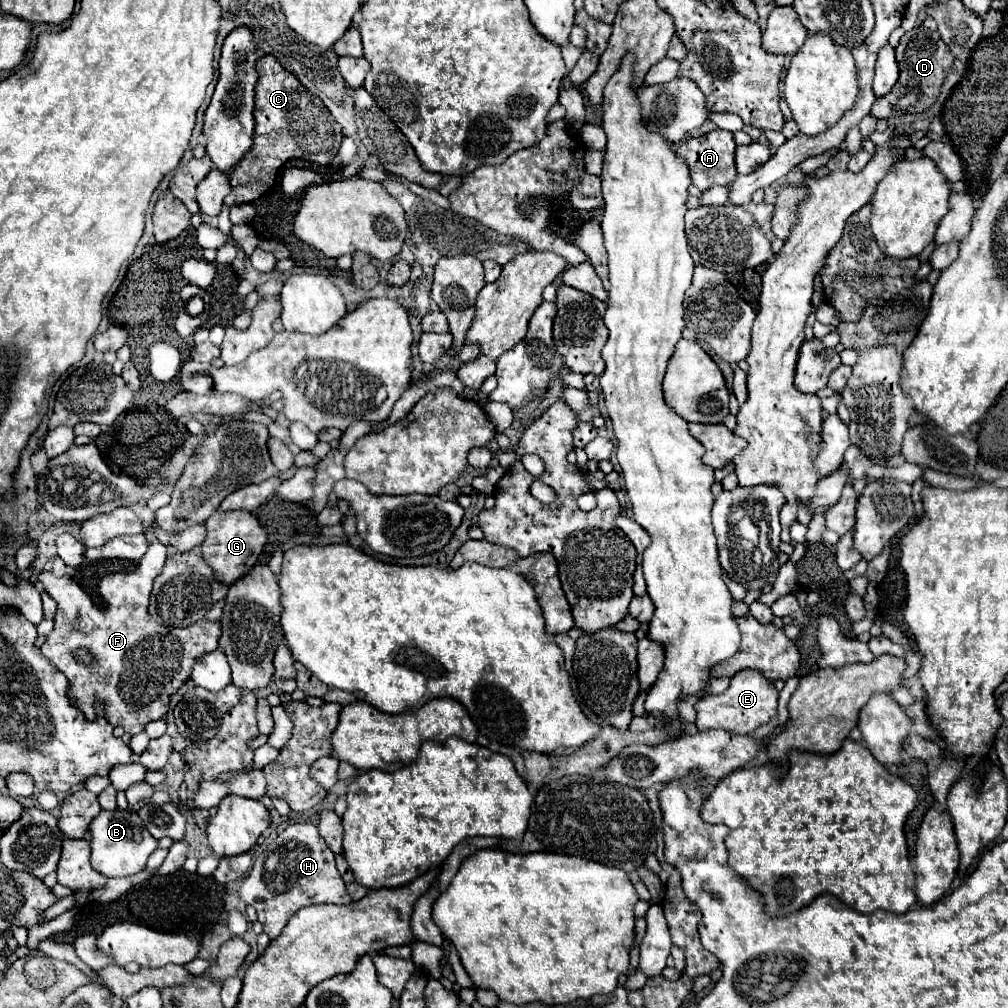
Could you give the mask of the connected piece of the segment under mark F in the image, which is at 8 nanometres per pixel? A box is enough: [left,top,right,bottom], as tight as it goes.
[38,531,220,735]

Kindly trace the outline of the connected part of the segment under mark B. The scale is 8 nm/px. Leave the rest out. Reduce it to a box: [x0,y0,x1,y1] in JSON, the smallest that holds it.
[90,809,158,877]

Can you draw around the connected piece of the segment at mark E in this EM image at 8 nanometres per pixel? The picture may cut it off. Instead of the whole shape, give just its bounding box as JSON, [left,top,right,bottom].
[696,669,778,733]

